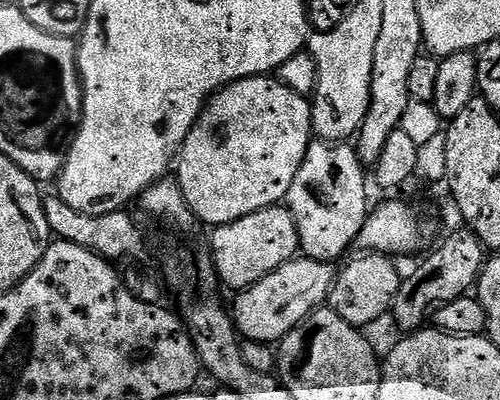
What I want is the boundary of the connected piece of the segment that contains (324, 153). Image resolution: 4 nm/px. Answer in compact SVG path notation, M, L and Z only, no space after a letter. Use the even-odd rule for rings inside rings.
M320 139L309 146L307 155L299 167L299 175L295 175L295 183L291 183L291 191L285 196L284 204L295 219L299 239L300 252L316 261L337 263L341 256L357 244L359 231L363 231L363 223L369 218L369 189L365 186L366 166L361 164L356 148L349 143L330 143Z

